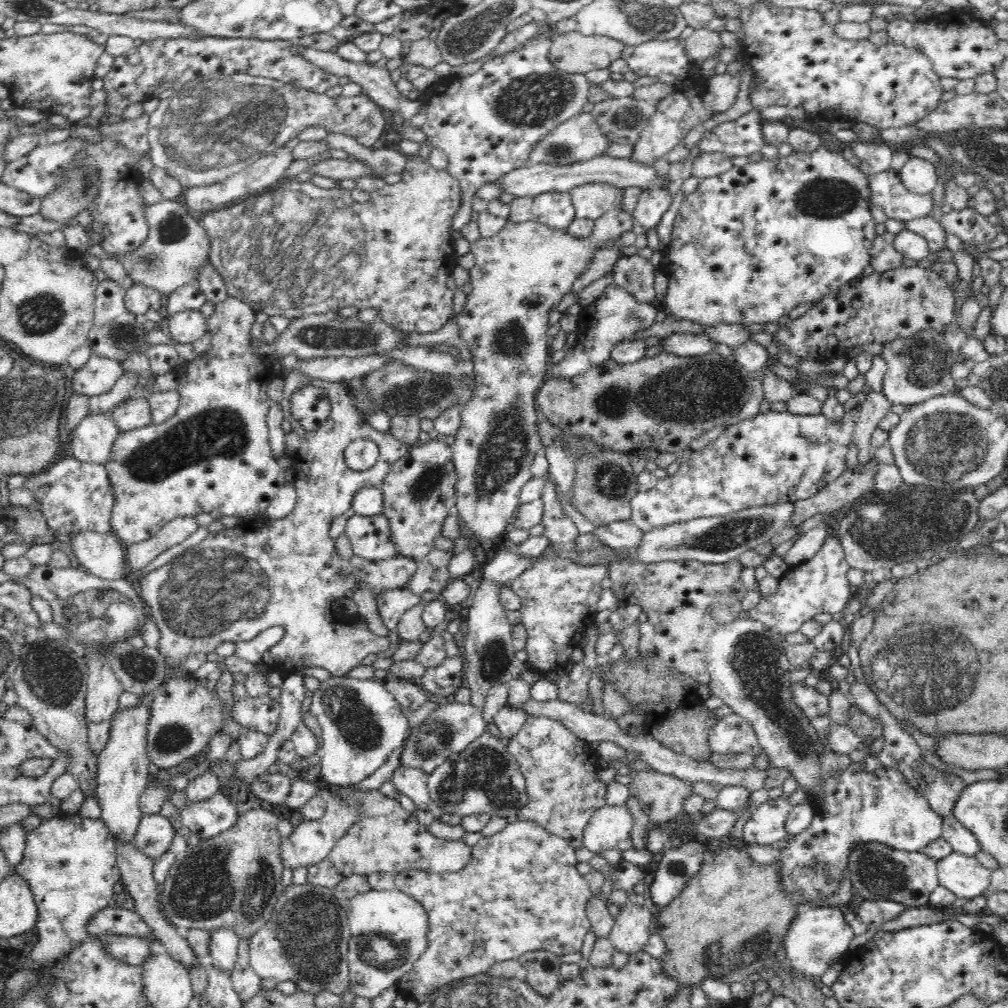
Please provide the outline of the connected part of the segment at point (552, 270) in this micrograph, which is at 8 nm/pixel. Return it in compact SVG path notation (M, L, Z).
M619 189L619 197L615 202L614 208L611 208L608 212L605 212L600 218L595 220L593 232L585 238L578 238L574 234L568 233L568 230L552 229L545 224L538 221L526 221L521 223L506 223L506 227L500 230L500 233L496 233L494 238L480 238L478 242L471 246L471 253L476 257L476 264L470 271L468 283L472 284L472 292L467 296L467 302L462 309L462 312L454 318L459 326L460 336L467 342L468 348L471 352L474 362L474 378L472 382L475 384L475 395L472 400L465 406L462 413L462 420L459 431L455 436L453 445L451 446L453 452L453 461L455 462L455 471L457 474L456 483L456 509L458 509L458 518L461 522L462 532L468 540L474 538L482 547L495 547L500 548L504 545L504 536L508 525L512 525L515 521L516 514L518 514L520 501L519 494L521 488L533 477L531 468L533 464L533 458L536 453L541 449L541 438L538 435L538 427L536 427L536 420L539 418L537 402L537 392L540 389L540 384L545 383L544 379L549 377L548 362L548 317L550 312L556 310L556 306L561 302L562 298L566 294L572 291L572 287L582 274L586 274L590 270L590 264L596 256L596 251L604 250L600 247L609 241L619 240L620 236L625 232L633 231L635 226L635 220L631 214L628 214L620 207L620 202L623 202L622 194L625 191Z

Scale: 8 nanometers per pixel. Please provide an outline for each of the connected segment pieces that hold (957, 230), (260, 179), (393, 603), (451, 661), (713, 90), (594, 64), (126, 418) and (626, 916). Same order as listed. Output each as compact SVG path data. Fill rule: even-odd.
M970 207L944 213L941 225L949 233L956 234L964 244L974 245L977 248L986 248L998 234L998 230L990 224L987 217Z
M292 147L277 148L274 152L255 160L248 168L232 175L224 182L213 184L212 186L185 189L182 201L190 211L199 214L199 216L210 212L210 210L216 210L216 208L222 208L222 206L226 207L228 204L238 202L239 199L246 198L248 195L256 195L264 190L270 190L276 183L285 180L286 171L295 160Z
M401 588L384 590L377 595L377 609L380 618L385 627L392 630L396 629L400 616L420 602L422 602L420 597L407 589L401 590Z
M461 655L447 656L441 664L426 668L417 683L425 692L450 699L465 684L462 678L464 669Z
M728 73L712 75L703 94L703 103L709 110L725 113L738 98L738 92L740 92L739 75Z
M578 31L553 35L550 62L565 73L585 74L609 68L620 58L625 44L608 36L584 36Z
M130 397L111 412L112 421L119 432L128 432L150 424L150 405L147 397Z
M628 902L621 908L608 937L615 946L615 950L630 958L644 951L651 929L652 912L643 906L638 907Z

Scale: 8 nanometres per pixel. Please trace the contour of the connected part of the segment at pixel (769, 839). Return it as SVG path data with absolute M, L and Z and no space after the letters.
M787 799L764 801L750 814L743 826L742 840L747 845L779 846L790 838L785 822L793 806Z

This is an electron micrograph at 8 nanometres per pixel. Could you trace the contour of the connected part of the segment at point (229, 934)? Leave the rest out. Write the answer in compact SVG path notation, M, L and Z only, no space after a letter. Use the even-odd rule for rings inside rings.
M232 929L212 931L207 960L209 965L231 974L238 960L240 941L240 937Z

